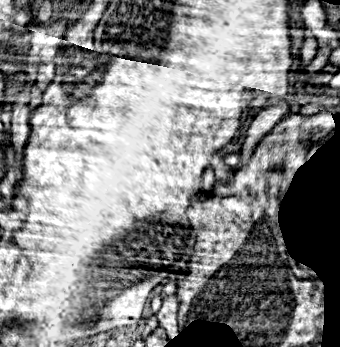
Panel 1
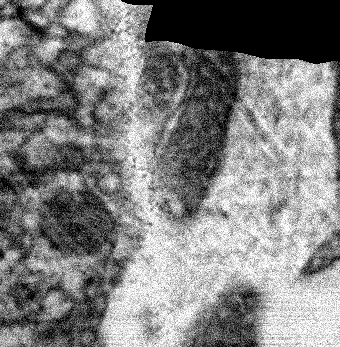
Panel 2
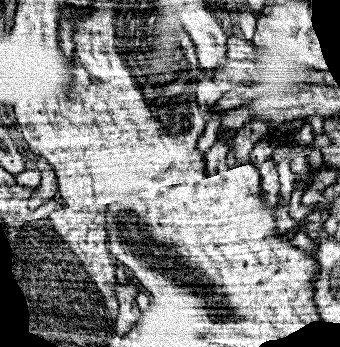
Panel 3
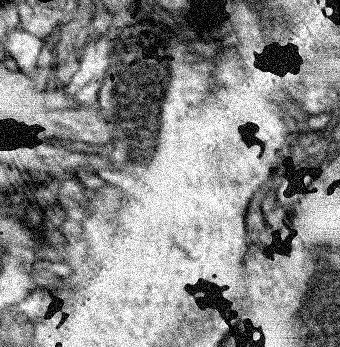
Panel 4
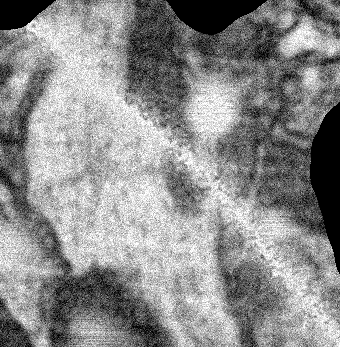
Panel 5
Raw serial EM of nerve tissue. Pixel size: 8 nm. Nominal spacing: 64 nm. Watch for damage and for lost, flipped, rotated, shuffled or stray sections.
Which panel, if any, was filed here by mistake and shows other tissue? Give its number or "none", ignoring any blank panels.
none

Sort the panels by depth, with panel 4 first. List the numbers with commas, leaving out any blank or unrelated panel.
4, 3, 1, 5, 2

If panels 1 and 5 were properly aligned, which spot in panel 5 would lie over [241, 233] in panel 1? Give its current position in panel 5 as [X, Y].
[0, 285]

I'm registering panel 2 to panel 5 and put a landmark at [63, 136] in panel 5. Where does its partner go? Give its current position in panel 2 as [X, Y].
[302, 172]

